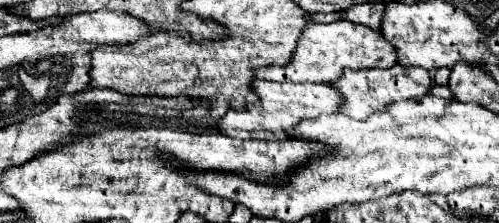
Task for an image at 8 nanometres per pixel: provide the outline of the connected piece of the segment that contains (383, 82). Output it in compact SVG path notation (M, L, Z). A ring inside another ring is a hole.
M391 66L387 70L343 70L343 78L339 82L331 82L335 90L339 90L343 102L339 104L339 112L345 116L351 116L355 120L365 120L369 114L373 114L379 106L387 106L397 100L417 98L429 92L431 88L431 76L423 68L405 68L405 66Z

